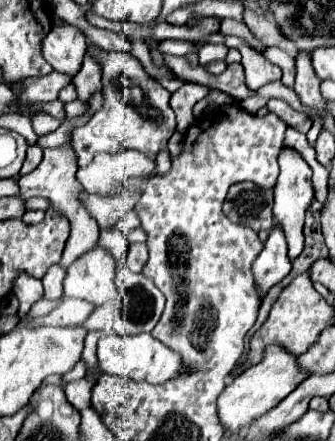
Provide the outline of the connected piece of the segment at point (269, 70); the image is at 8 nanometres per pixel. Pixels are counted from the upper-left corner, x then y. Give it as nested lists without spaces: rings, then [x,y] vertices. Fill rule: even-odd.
[[[224,37],[224,43],[230,49],[234,47],[234,49],[238,49],[242,53],[242,65],[244,65],[244,73],[246,73],[246,87],[250,87],[250,91],[256,91],[262,85],[266,85],[270,81],[278,81],[282,77],[280,67],[272,65],[264,55],[250,49],[238,37]]]

